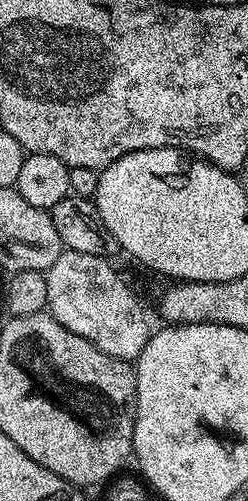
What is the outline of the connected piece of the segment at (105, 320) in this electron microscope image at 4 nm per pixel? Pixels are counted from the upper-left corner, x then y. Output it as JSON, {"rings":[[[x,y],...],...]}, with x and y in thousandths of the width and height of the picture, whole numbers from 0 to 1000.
{"rings":[[[262,497],[181,543],[190,621],[262,657],[343,673],[415,705],[544,721],[605,677],[609,655],[548,589],[452,529],[435,517]]]}

